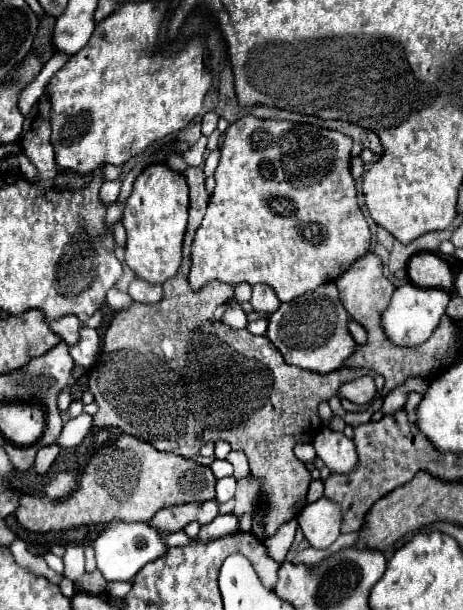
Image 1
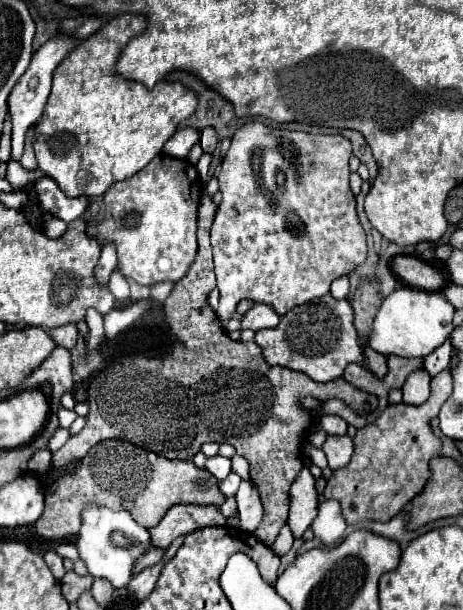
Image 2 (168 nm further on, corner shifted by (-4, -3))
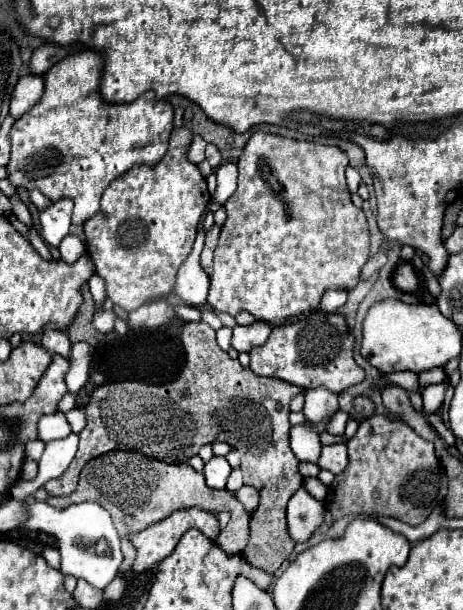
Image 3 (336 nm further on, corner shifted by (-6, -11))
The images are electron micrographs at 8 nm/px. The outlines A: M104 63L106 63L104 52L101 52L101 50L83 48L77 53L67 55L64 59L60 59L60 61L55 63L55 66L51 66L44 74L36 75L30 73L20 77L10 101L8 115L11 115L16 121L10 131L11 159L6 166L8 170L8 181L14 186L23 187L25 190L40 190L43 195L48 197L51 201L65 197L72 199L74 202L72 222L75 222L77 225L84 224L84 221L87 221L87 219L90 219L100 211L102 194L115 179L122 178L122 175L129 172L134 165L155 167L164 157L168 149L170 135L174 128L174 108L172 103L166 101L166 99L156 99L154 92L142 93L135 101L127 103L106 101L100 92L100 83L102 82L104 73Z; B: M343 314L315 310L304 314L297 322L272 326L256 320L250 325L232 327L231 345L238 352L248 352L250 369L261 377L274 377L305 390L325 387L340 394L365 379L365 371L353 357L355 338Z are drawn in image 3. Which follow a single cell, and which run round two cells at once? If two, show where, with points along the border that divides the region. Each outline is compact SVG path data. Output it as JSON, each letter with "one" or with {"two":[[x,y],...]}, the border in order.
{"A":{"two":[[44,74],[44,90],[40,101],[16,119]]},"B":{"two":[[273,326],[265,342],[247,351]]}}

